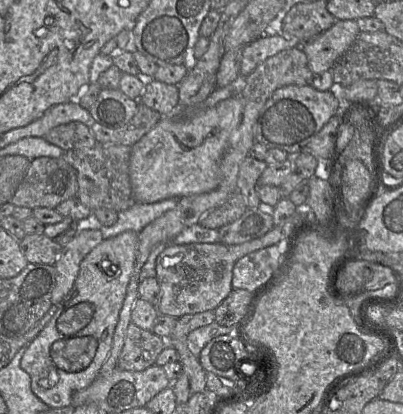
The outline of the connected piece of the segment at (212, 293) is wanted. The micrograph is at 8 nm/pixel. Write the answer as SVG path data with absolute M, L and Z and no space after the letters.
M275 225L262 237L239 245L168 244L155 262L155 278L161 288L161 299L156 306L159 315L179 318L188 314L215 310L233 290L232 278L235 263L249 253L277 244L282 238L281 226Z

